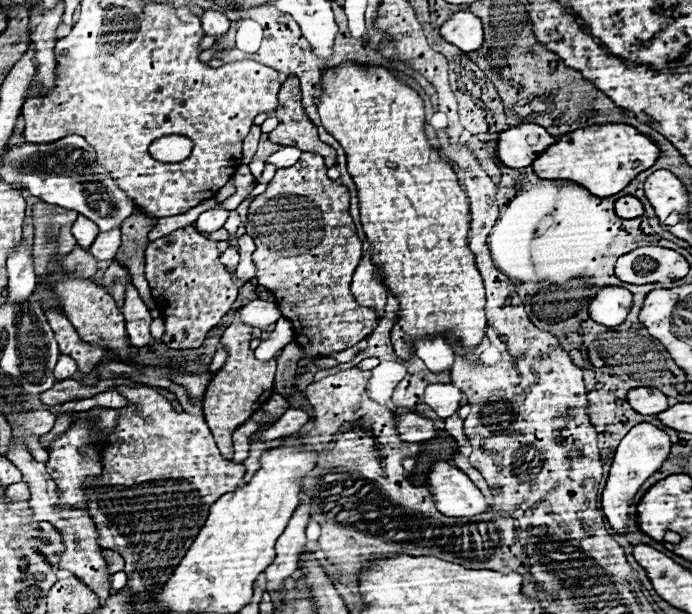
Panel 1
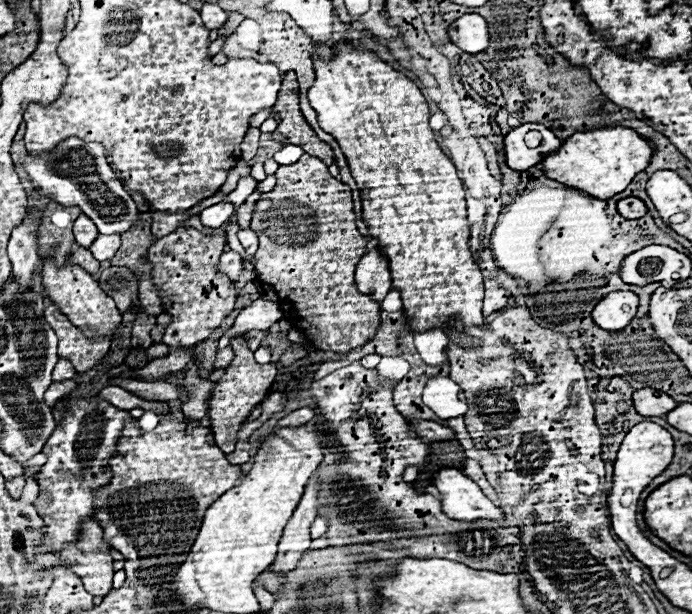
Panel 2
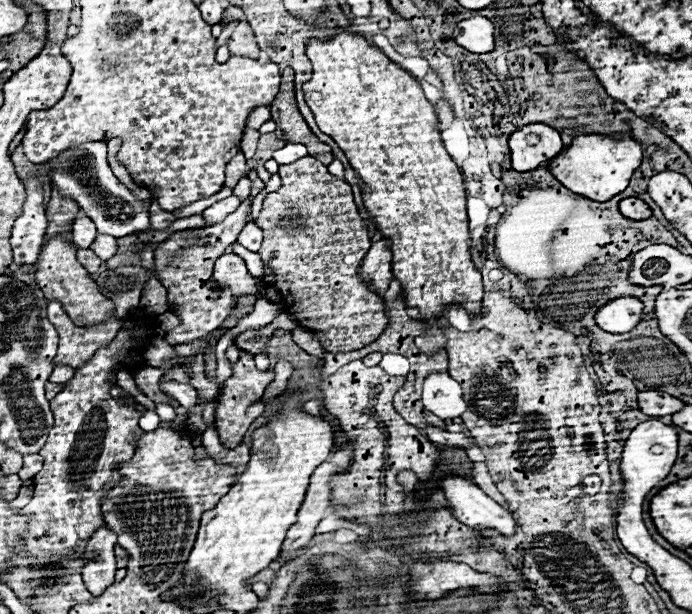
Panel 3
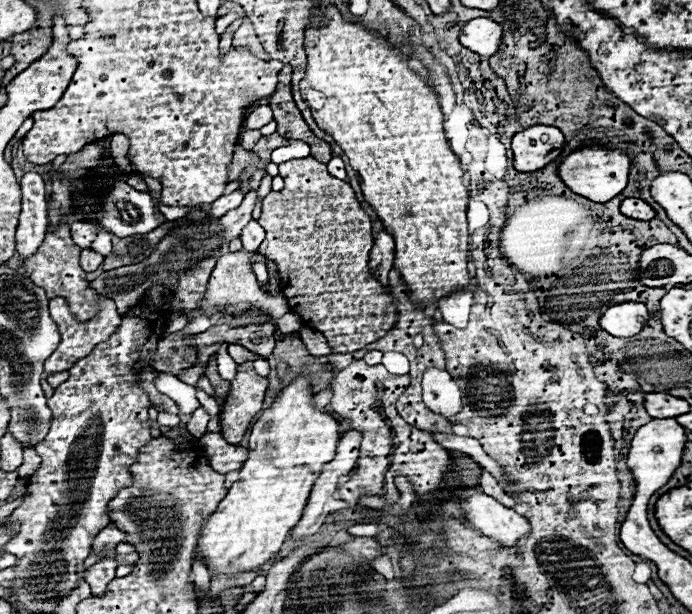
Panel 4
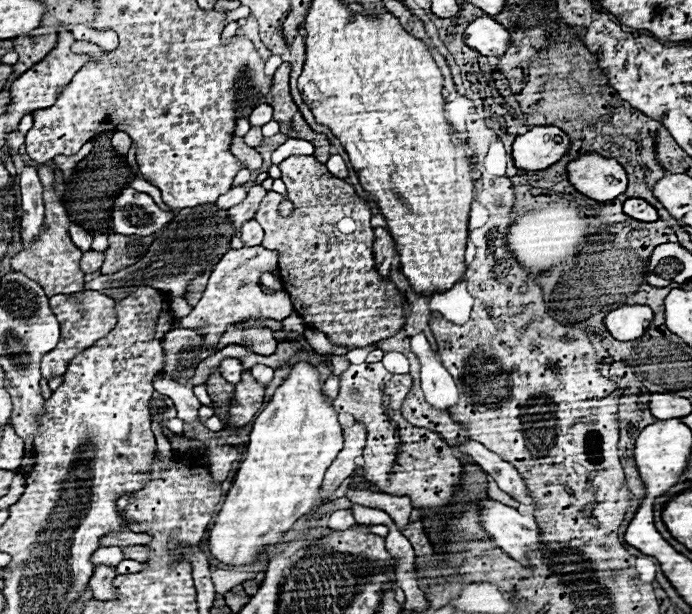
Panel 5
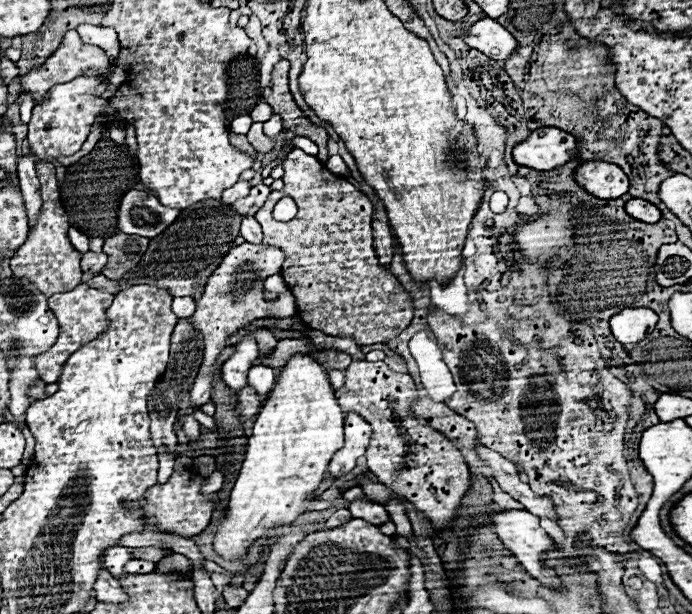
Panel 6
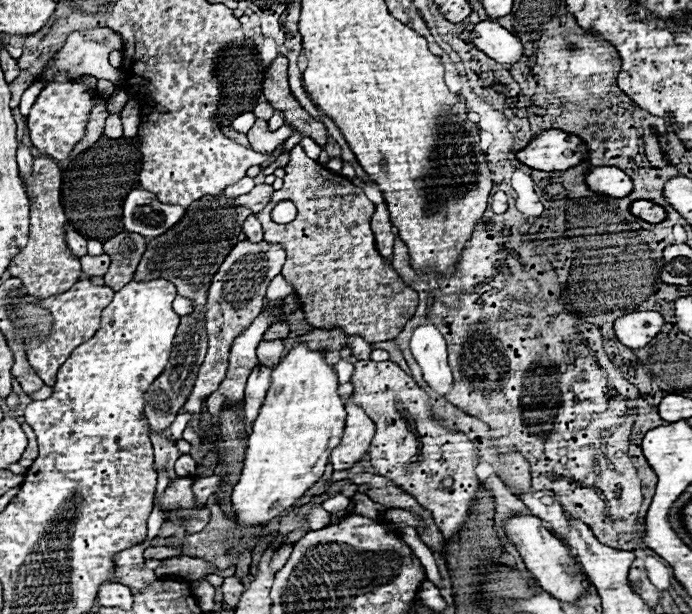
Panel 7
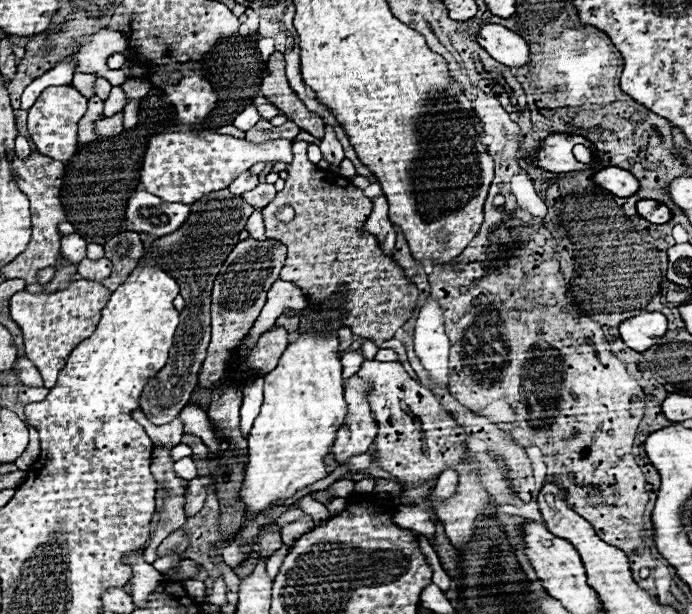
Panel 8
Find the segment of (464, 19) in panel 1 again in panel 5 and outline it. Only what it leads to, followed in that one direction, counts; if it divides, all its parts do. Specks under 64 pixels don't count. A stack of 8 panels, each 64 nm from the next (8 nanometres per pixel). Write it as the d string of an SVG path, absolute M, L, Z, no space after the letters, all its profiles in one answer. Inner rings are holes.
M482 16L468 24L468 28L464 30L464 44L480 52L482 56L500 58L510 48L510 34L494 18Z

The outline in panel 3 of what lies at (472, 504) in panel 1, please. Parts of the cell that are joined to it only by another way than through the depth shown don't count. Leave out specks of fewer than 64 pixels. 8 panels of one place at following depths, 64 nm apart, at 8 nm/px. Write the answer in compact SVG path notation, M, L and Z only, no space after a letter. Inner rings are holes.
M446 476L440 482L446 500L452 508L452 514L466 526L472 528L490 528L498 530L502 536L510 538L516 534L518 522L512 512L490 496L486 496L472 480L464 480L458 476Z

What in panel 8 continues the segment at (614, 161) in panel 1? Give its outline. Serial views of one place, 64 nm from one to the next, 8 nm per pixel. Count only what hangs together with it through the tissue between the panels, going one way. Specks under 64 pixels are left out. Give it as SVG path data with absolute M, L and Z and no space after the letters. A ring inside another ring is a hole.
M608 166L608 168L598 170L594 174L594 182L598 186L606 188L608 192L612 192L616 196L622 196L622 198L636 194L638 188L640 188L638 180L630 172L626 172L622 168L614 168L614 166Z

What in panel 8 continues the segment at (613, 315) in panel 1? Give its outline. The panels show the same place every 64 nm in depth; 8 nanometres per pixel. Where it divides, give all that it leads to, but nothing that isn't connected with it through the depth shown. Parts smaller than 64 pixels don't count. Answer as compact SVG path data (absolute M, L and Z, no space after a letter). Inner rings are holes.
M644 312L620 324L620 336L624 344L636 352L652 348L654 338L660 338L666 332L668 332L668 320L660 312Z

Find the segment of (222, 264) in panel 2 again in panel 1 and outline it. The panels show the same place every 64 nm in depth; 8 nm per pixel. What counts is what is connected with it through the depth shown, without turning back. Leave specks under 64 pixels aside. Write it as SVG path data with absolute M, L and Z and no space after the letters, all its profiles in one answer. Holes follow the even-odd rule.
M228 248L226 252L220 254L220 262L226 266L226 270L230 274L234 274L236 272L236 266L238 266L238 252L234 248Z

